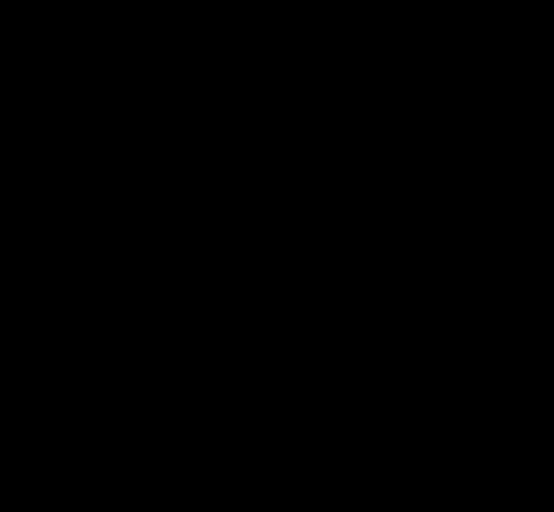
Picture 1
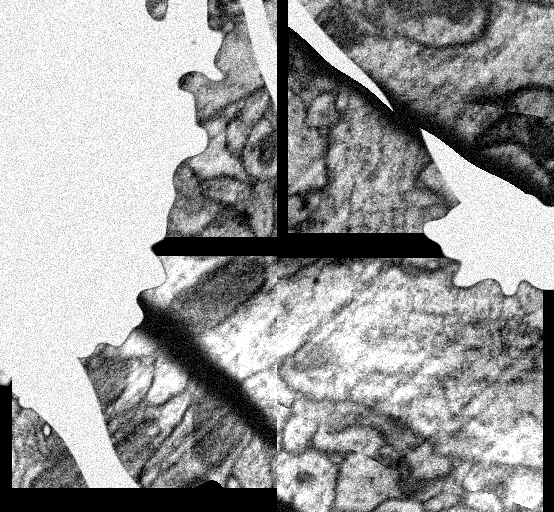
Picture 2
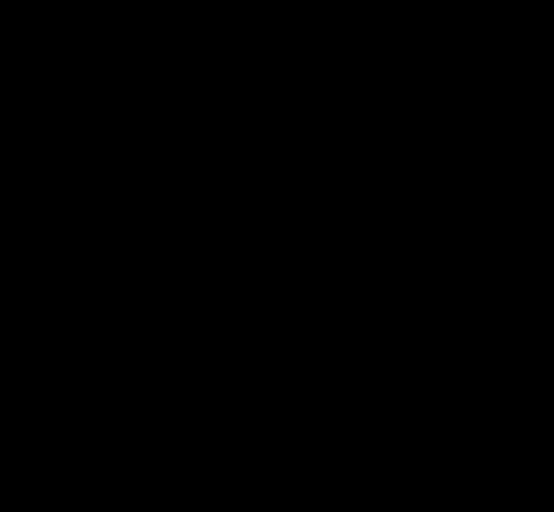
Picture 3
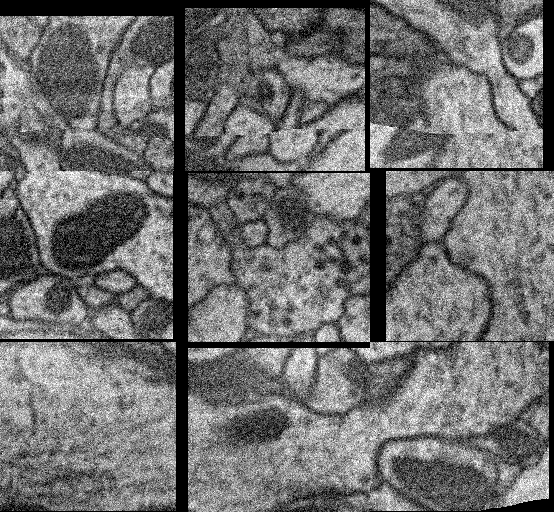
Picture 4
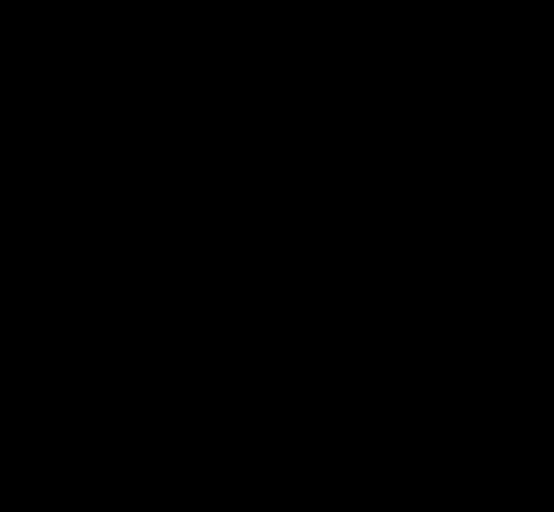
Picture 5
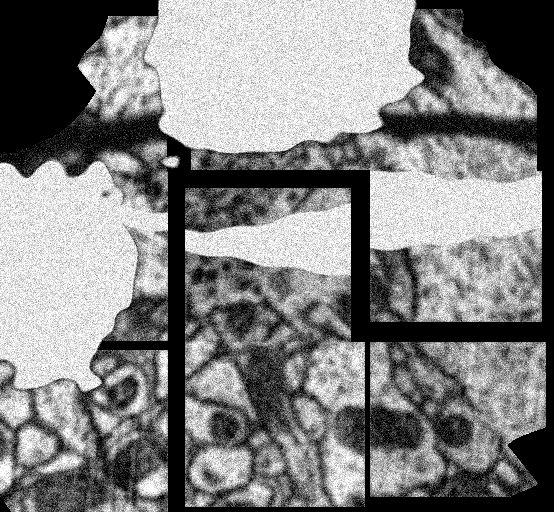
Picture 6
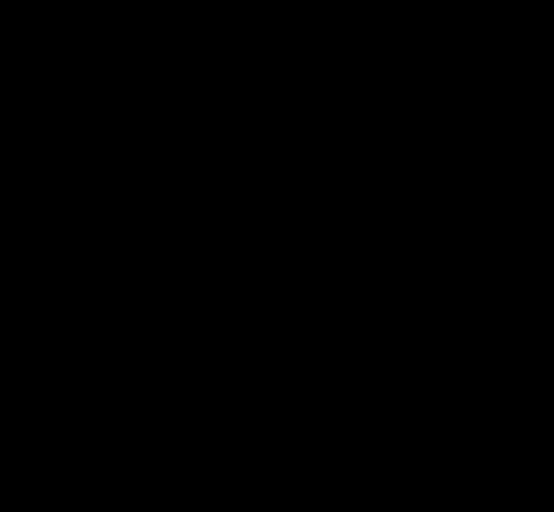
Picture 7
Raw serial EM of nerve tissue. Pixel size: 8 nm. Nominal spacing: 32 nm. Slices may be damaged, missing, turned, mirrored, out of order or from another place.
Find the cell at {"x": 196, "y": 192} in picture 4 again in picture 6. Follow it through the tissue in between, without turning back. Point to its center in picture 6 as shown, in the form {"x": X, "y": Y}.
{"x": 310, "y": 415}

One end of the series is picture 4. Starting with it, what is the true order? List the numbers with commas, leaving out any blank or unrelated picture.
4, 2, 6

